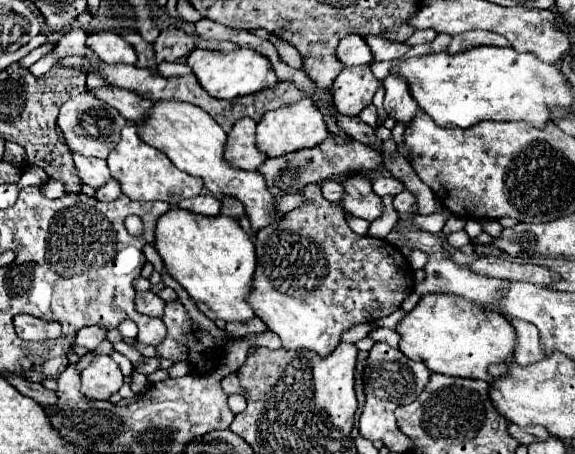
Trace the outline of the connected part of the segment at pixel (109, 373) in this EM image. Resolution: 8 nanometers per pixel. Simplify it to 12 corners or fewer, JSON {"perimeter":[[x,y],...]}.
{"perimeter":[[110,355],[82,371],[82,395],[110,399],[124,375]]}

